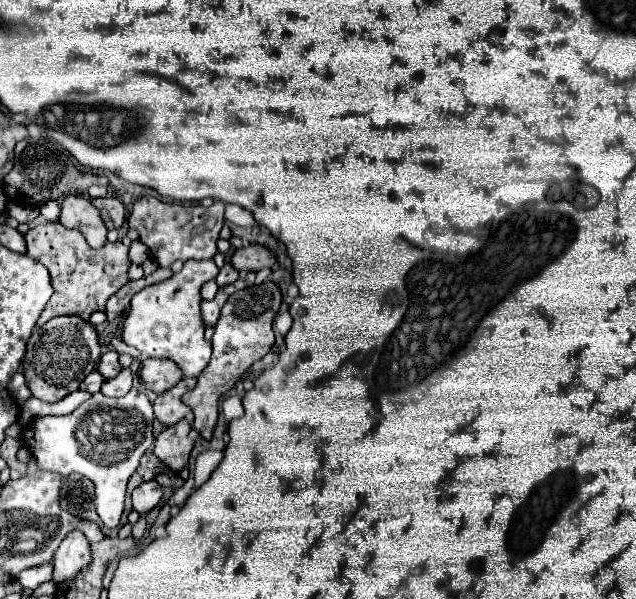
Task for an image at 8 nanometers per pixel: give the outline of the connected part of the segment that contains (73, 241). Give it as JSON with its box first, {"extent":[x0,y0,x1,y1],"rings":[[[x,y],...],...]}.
{"extent":[25,223,129,327],"rings":[[[47,223],[29,229],[25,241],[27,255],[47,267],[51,275],[51,285],[55,289],[53,297],[45,307],[45,313],[37,321],[37,327],[43,327],[49,319],[59,315],[75,315],[87,321],[93,311],[103,311],[107,299],[129,281],[129,249],[121,241],[107,243],[103,249],[91,249],[79,231],[67,229],[59,223]]]}

